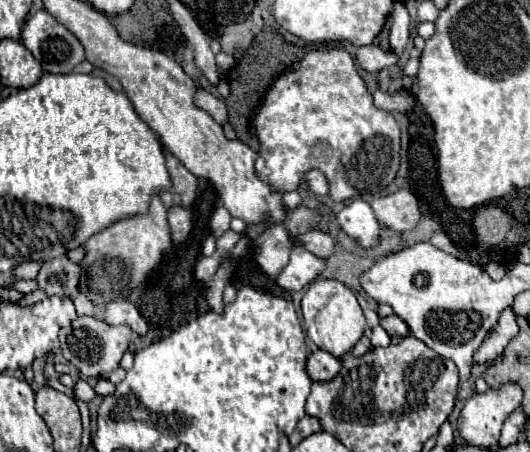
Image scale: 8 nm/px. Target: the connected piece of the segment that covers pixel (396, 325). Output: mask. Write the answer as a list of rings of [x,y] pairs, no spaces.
[[[392,314],[392,316],[388,316],[388,318],[382,318],[380,326],[382,326],[390,336],[402,336],[402,338],[404,338],[404,336],[410,334],[408,324],[406,324],[402,318],[398,318],[396,314]]]

